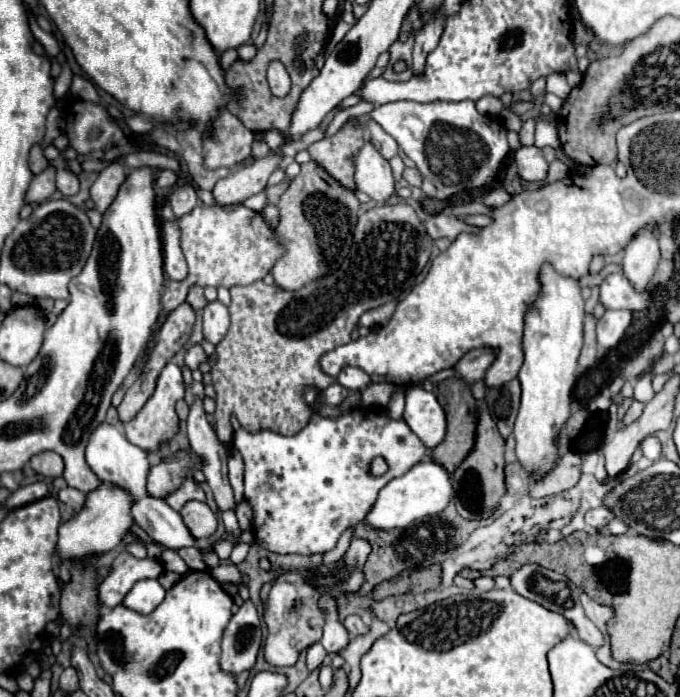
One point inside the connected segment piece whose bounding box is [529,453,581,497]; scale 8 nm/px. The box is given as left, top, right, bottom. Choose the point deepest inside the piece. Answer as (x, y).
(566, 473)

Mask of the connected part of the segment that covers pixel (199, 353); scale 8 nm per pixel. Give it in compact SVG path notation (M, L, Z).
M201 345L191 347L191 349L187 351L187 355L185 355L185 365L187 365L191 371L193 371L193 369L199 369L199 365L201 365L203 361L207 361L207 355L205 355L205 351L201 349Z

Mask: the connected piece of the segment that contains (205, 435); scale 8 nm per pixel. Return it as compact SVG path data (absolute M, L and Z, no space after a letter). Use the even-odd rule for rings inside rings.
M195 401L195 405L189 411L187 419L187 431L189 431L189 441L191 449L195 455L199 455L201 469L205 473L205 479L215 495L217 507L221 511L225 509L235 509L233 501L233 489L227 479L227 457L229 451L227 447L217 439L213 425L205 417L207 413L203 411L203 403Z

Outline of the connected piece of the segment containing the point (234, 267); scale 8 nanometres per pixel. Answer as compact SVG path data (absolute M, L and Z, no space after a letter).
M195 207L191 213L179 217L181 229L181 249L189 265L189 275L183 281L165 279L161 307L165 313L177 309L189 293L191 285L213 285L213 287L235 287L251 285L263 279L277 259L285 255L285 245L281 243L277 229L265 219L263 211L253 211L247 207L221 209L221 207Z

